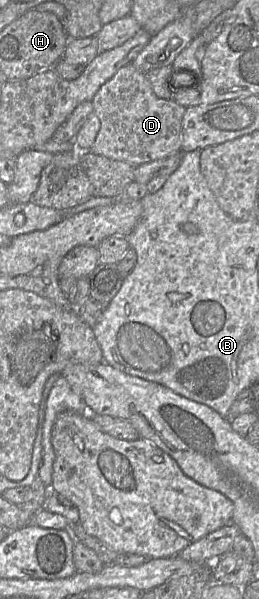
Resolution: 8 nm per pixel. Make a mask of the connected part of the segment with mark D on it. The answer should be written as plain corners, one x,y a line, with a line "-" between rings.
133,64
120,68
93,97
100,130
89,151
139,166
181,151
182,120
186,107
156,96
146,73

